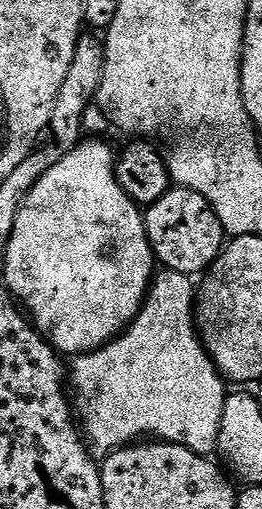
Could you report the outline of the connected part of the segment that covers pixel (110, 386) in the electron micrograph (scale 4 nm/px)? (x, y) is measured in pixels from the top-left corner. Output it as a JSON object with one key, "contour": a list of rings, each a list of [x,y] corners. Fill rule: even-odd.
{"contour":[[[160,271],[154,277],[138,316],[127,331],[116,336],[110,344],[96,348],[94,352],[74,357],[75,365],[69,368],[69,380],[75,383],[73,396],[77,401],[77,412],[82,417],[86,439],[92,445],[95,443],[103,454],[116,448],[125,448],[144,438],[184,444],[189,450],[204,454],[216,451],[222,410],[229,392],[223,389],[224,377],[219,375],[218,368],[197,335],[197,320],[193,315],[197,304],[197,288],[191,284],[194,283],[190,276],[180,272]]]}

